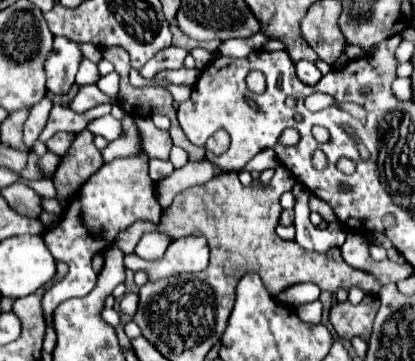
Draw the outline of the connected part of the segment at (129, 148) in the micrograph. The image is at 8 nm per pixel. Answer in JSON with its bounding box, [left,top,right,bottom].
[101,114,145,162]

